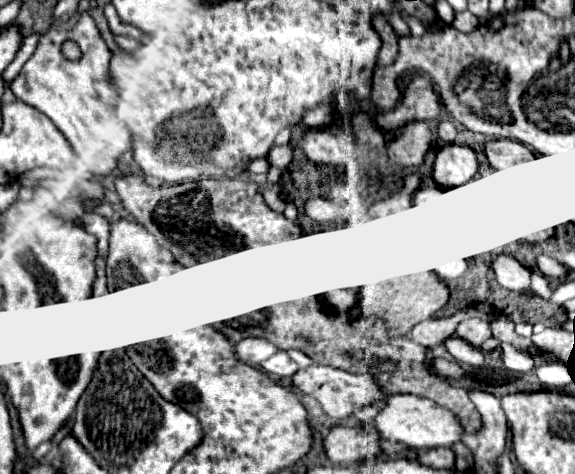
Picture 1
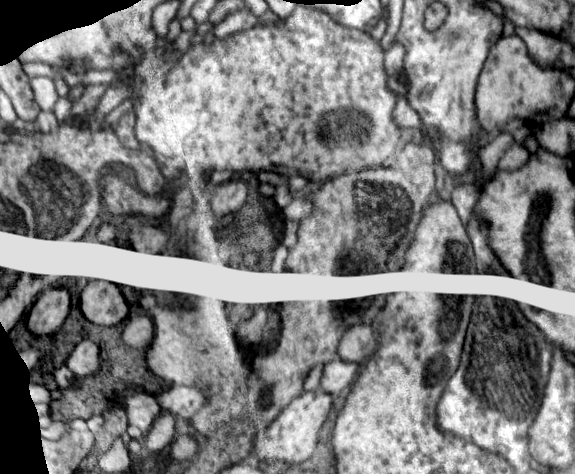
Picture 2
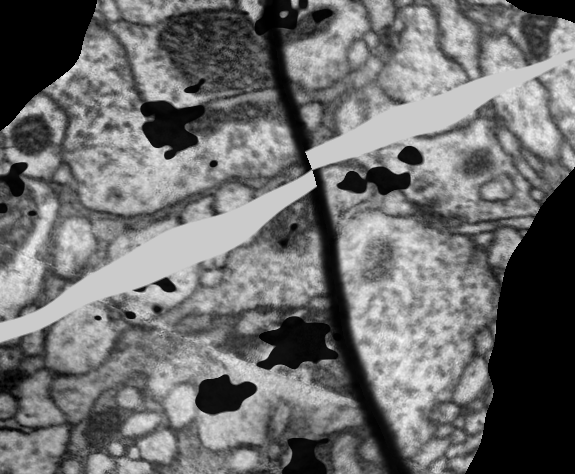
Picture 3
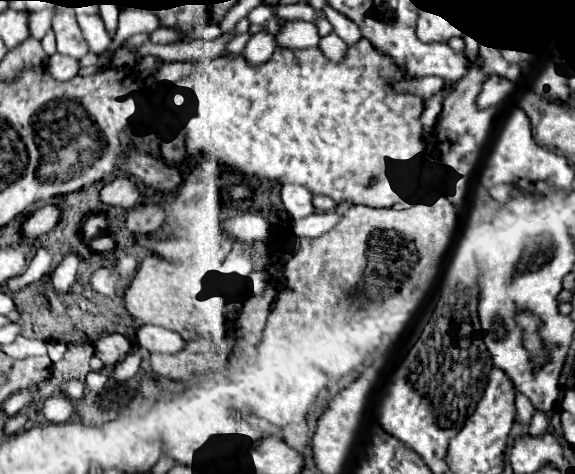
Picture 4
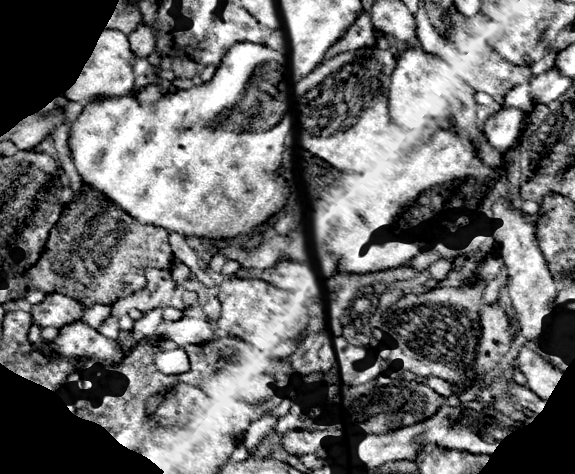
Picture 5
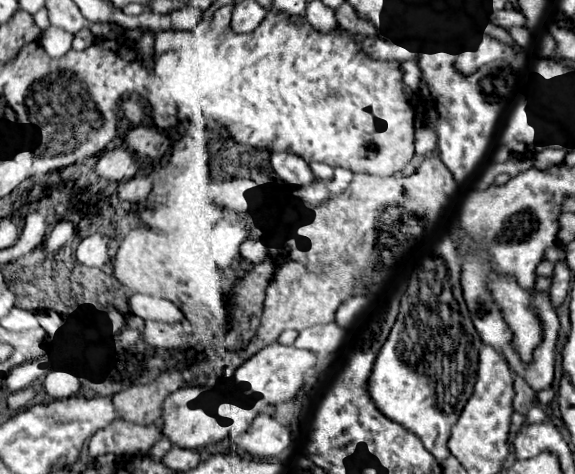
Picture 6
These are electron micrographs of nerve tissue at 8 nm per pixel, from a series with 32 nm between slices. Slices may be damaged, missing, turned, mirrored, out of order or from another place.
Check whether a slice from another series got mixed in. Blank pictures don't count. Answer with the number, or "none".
5

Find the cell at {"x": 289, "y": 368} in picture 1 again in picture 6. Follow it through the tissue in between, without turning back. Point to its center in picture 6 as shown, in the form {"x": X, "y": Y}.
{"x": 321, "y": 339}

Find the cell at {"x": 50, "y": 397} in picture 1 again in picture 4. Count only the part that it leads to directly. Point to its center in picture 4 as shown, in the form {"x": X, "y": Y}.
{"x": 523, "y": 255}

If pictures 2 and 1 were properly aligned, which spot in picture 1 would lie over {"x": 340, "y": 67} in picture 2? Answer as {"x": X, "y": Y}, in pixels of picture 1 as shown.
{"x": 167, "y": 70}

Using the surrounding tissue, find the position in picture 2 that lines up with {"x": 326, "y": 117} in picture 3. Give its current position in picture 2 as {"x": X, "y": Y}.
{"x": 460, "y": 184}

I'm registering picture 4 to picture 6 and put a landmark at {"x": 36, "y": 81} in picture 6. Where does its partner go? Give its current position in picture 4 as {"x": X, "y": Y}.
{"x": 40, "y": 107}

